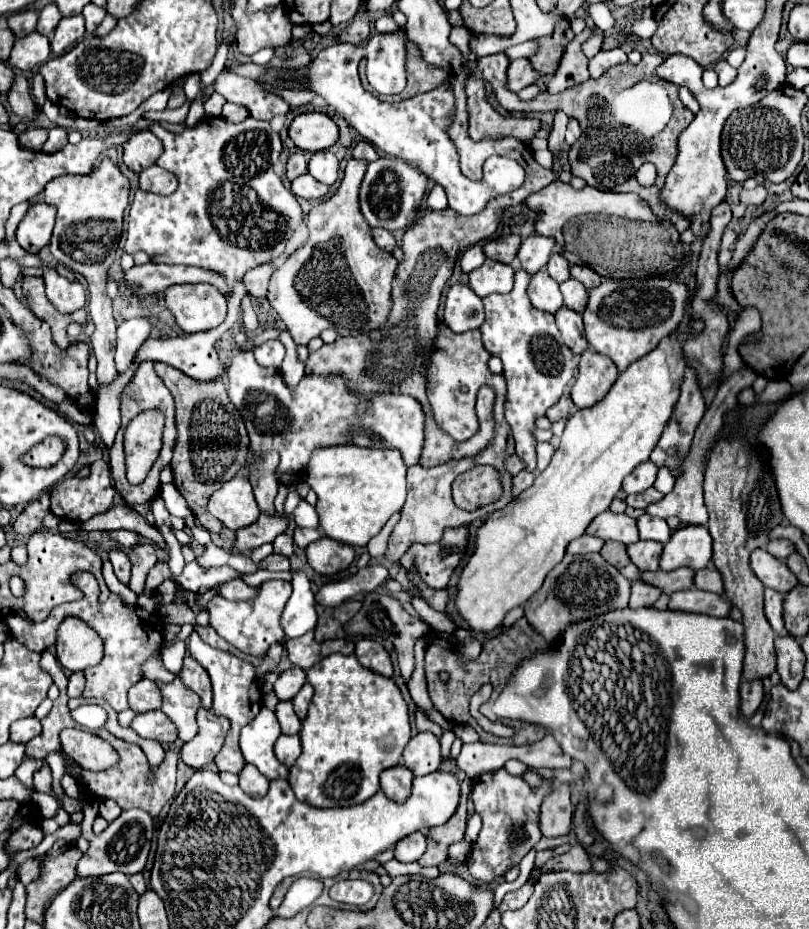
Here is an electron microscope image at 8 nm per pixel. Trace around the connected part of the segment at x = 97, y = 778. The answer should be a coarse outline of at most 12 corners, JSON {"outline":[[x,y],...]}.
{"outline":[[110,735],[120,757],[106,771],[78,763],[74,779],[86,797],[140,807],[150,817],[176,789],[178,755],[156,767],[138,745]]}

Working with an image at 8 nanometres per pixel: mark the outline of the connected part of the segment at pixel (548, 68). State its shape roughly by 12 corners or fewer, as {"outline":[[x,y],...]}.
{"outline":[[562,18],[554,33],[538,39],[530,57],[536,71],[552,75],[574,38]]}

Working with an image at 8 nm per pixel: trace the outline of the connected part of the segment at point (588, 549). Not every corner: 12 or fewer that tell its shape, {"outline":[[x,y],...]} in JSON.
{"outline":[[588,533],[568,545],[568,553],[600,551],[604,541]]}

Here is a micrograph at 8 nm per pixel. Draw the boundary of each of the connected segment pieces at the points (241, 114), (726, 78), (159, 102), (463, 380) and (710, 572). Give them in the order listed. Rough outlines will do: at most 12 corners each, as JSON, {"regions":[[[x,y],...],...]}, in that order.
{"regions":[[[226,103],[221,117],[233,123],[249,116],[240,105]],[[726,61],[716,63],[718,85],[725,87],[734,81],[736,69]],[[170,88],[150,96],[130,115],[105,122],[107,127],[134,124],[150,110],[163,111]],[[438,325],[426,393],[434,419],[454,441],[478,431],[476,393],[506,379],[488,369],[478,329]],[[700,569],[694,575],[698,589],[724,593],[722,577],[716,569]]]}

